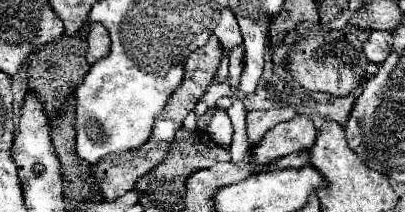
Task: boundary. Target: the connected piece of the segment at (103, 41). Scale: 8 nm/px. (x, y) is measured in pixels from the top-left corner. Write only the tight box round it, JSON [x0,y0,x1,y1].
[86,24,110,64]

